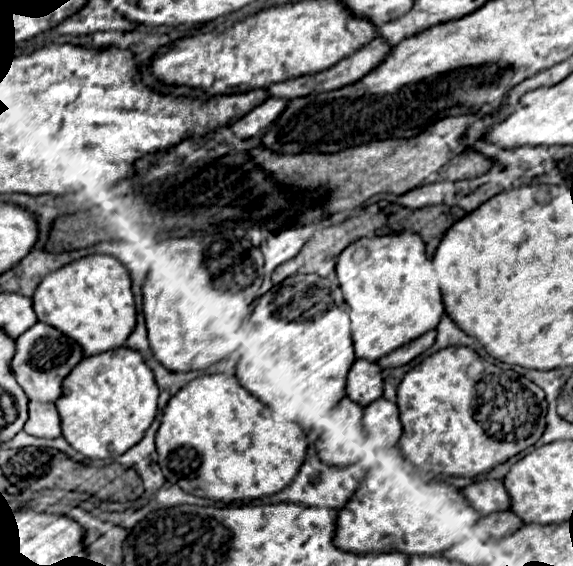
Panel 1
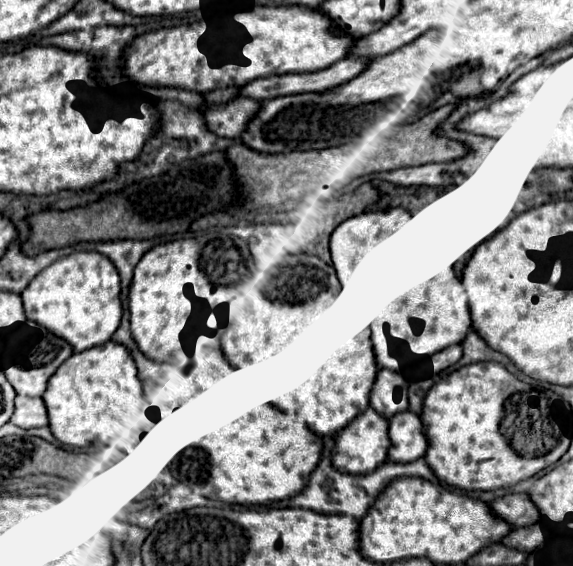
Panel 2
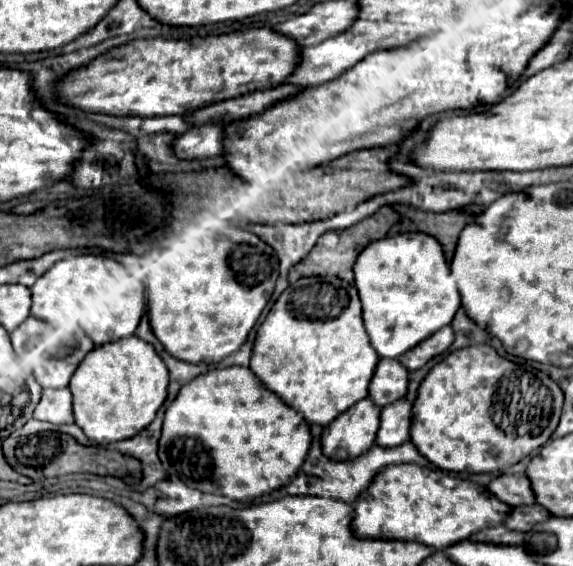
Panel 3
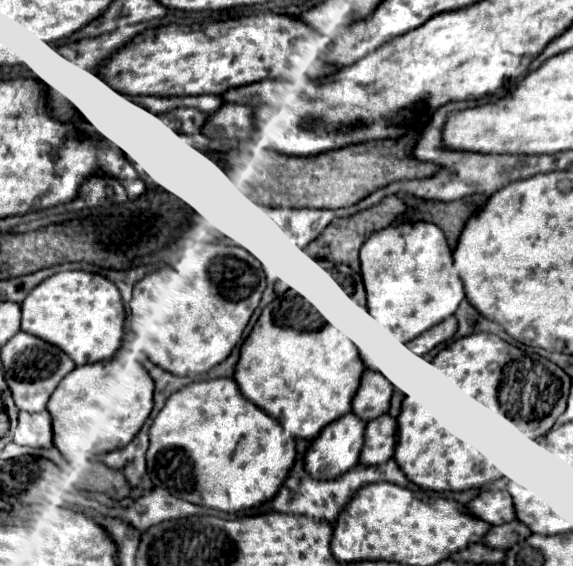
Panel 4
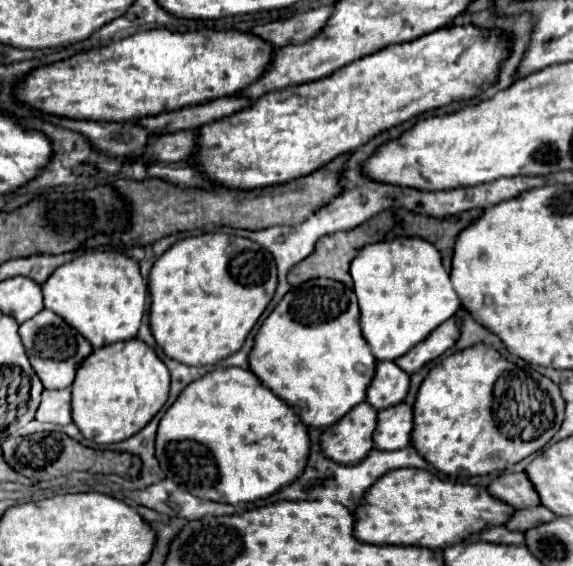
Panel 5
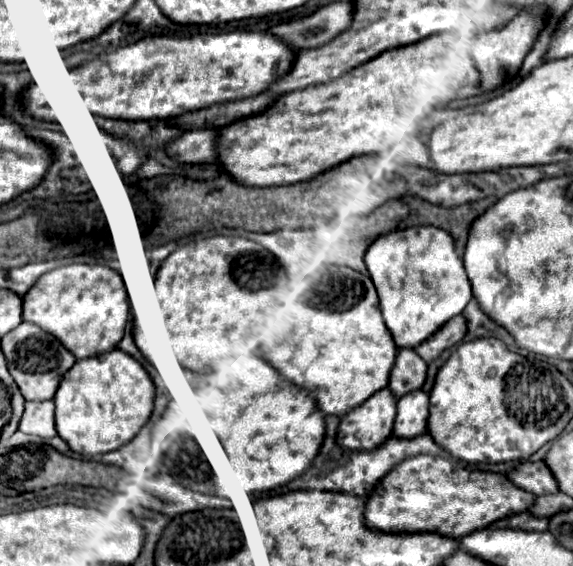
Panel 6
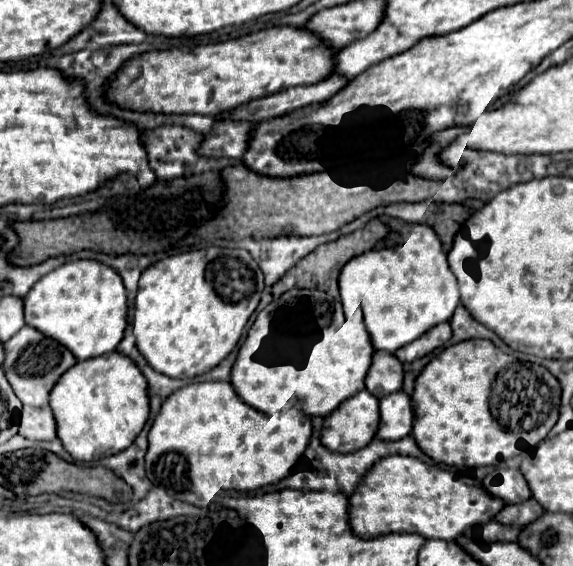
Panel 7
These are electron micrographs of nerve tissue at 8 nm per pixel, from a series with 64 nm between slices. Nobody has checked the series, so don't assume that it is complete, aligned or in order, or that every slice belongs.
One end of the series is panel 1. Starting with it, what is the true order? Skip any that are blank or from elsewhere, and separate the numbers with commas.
1, 2, 7, 4, 3, 6, 5

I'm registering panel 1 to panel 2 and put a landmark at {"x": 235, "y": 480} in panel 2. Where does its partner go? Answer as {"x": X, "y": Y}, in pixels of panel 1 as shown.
{"x": 225, "y": 479}

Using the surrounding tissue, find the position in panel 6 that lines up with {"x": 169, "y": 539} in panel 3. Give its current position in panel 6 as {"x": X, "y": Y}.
{"x": 162, "y": 538}

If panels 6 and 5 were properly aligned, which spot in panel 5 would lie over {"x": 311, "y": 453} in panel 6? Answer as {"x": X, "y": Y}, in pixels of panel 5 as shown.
{"x": 296, "y": 464}

